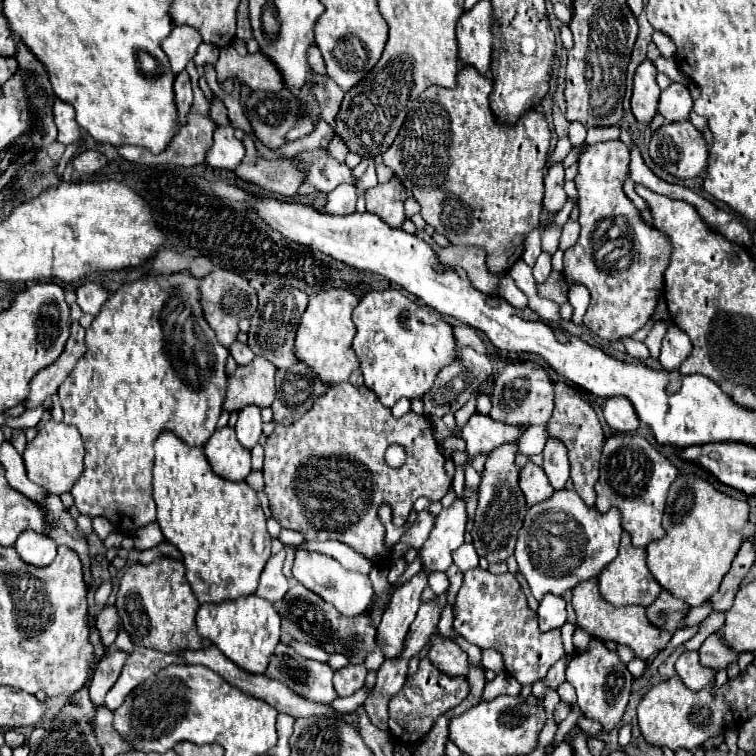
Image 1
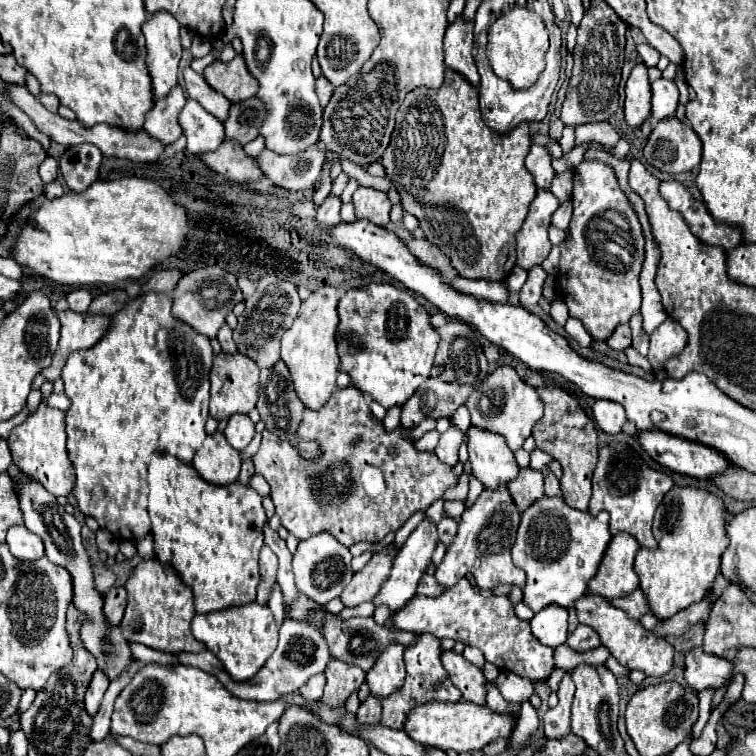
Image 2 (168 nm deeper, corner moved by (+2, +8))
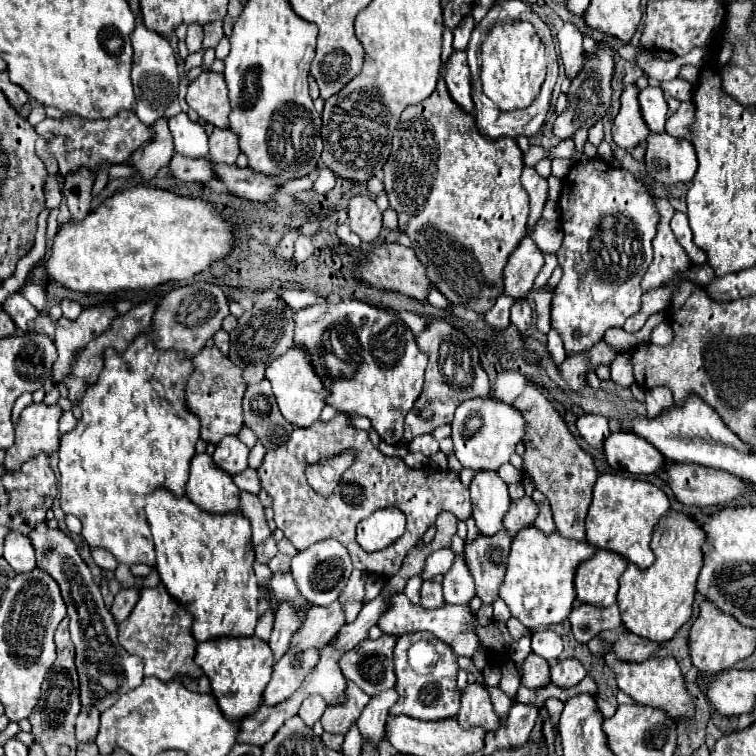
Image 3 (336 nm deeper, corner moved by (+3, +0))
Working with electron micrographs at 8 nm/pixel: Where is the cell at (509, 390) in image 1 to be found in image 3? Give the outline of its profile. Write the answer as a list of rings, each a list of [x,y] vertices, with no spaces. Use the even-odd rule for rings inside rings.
[[[483,397],[483,399],[467,399],[463,401],[453,419],[453,445],[455,445],[455,457],[461,461],[465,469],[499,469],[503,463],[509,463],[511,455],[515,453],[517,443],[523,441],[527,421],[523,419],[523,413],[515,409],[509,403],[503,403],[495,397]]]

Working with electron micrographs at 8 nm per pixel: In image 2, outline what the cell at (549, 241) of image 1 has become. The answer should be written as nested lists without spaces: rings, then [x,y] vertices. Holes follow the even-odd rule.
[[[538,191],[530,205],[528,217],[516,235],[516,265],[524,271],[540,265],[552,249],[548,241],[550,217],[558,209],[560,201],[550,191]]]

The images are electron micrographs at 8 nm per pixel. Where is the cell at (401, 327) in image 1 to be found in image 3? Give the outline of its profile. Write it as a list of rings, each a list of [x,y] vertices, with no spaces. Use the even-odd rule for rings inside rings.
[[[355,299],[341,301],[337,305],[317,303],[295,313],[295,343],[301,343],[309,349],[315,371],[319,373],[329,391],[329,405],[343,413],[369,417],[373,429],[383,437],[383,441],[391,445],[403,439],[403,419],[421,393],[423,373],[427,369],[427,355],[419,351],[415,335],[401,321],[399,315]]]

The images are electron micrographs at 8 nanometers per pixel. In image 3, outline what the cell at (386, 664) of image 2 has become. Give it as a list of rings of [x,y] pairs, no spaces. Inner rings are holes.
[[[395,687],[381,691],[379,695],[373,695],[367,707],[363,709],[363,715],[359,717],[359,731],[365,739],[371,739],[375,745],[383,739],[385,733],[385,721],[387,721],[387,711],[397,703],[397,691]]]

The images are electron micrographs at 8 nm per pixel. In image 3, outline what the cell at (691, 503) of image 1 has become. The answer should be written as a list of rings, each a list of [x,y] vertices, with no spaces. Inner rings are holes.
[[[669,511],[663,519],[659,519],[659,523],[655,525],[653,531],[653,541],[651,541],[651,549],[655,553],[655,563],[651,567],[647,567],[647,571],[639,571],[639,567],[627,567],[627,571],[621,575],[619,579],[619,595],[617,595],[617,603],[621,607],[621,619],[623,625],[629,627],[631,633],[647,637],[651,641],[669,641],[681,625],[685,625],[691,615],[693,615],[693,599],[697,593],[697,577],[699,571],[703,569],[703,543],[705,543],[705,531],[703,527],[691,519],[687,513],[677,513],[677,511]]]

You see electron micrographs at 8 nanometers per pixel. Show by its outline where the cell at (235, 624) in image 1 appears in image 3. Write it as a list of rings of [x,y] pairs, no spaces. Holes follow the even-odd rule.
[[[257,635],[239,637],[239,639],[209,639],[197,643],[195,663],[203,669],[203,673],[211,679],[211,691],[223,711],[223,715],[231,719],[243,719],[251,715],[261,705],[261,695],[265,685],[271,679],[273,667],[273,651],[267,641]]]

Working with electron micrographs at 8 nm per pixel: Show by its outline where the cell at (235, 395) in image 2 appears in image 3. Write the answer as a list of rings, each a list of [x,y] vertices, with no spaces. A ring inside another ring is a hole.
[[[205,347],[193,357],[193,363],[195,373],[187,383],[187,405],[201,419],[201,439],[207,443],[219,443],[225,435],[237,435],[243,427],[241,403],[247,387],[243,381],[243,371],[239,371],[239,367],[235,367],[227,357],[219,355],[215,347]]]

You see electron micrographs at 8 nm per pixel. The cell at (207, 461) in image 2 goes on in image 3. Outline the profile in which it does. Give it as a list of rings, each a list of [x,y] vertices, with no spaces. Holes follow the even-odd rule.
[[[199,453],[191,461],[187,497],[209,513],[239,509],[239,489],[233,483],[233,475],[215,467],[215,461],[207,453]]]

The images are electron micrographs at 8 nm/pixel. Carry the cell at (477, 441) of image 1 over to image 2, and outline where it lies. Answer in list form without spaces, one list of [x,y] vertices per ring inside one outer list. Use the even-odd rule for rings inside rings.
[[[474,427],[468,429],[468,451],[470,451],[470,463],[472,463],[472,475],[484,485],[484,489],[498,489],[500,485],[508,485],[518,475],[518,465],[514,459],[514,453],[504,447],[504,439],[498,435],[476,431]]]

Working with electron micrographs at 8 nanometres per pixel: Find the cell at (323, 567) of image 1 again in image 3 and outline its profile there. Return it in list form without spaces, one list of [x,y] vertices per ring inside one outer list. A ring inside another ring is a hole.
[[[325,539],[325,541],[311,545],[305,551],[299,551],[291,563],[291,573],[299,587],[299,593],[303,595],[303,599],[307,599],[307,603],[311,603],[311,607],[313,605],[325,607],[325,605],[331,605],[333,601],[337,601],[341,591],[345,589],[345,583],[347,583],[351,571],[353,571],[353,567],[351,567],[349,553],[335,539]]]

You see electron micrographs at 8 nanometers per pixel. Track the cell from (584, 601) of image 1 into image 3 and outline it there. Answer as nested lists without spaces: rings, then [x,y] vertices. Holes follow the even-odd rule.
[[[607,655],[605,661],[617,675],[617,685],[621,691],[631,695],[637,703],[649,707],[661,707],[671,715],[671,719],[679,719],[681,715],[693,717],[693,701],[683,685],[681,669],[675,657],[651,657],[643,663],[627,663],[623,659],[615,659],[615,655]]]

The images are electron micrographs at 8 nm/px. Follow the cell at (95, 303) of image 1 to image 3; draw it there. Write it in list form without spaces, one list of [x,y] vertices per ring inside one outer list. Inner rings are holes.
[[[61,301],[61,309],[63,309],[63,315],[69,319],[77,319],[83,311],[83,307],[77,301]]]

